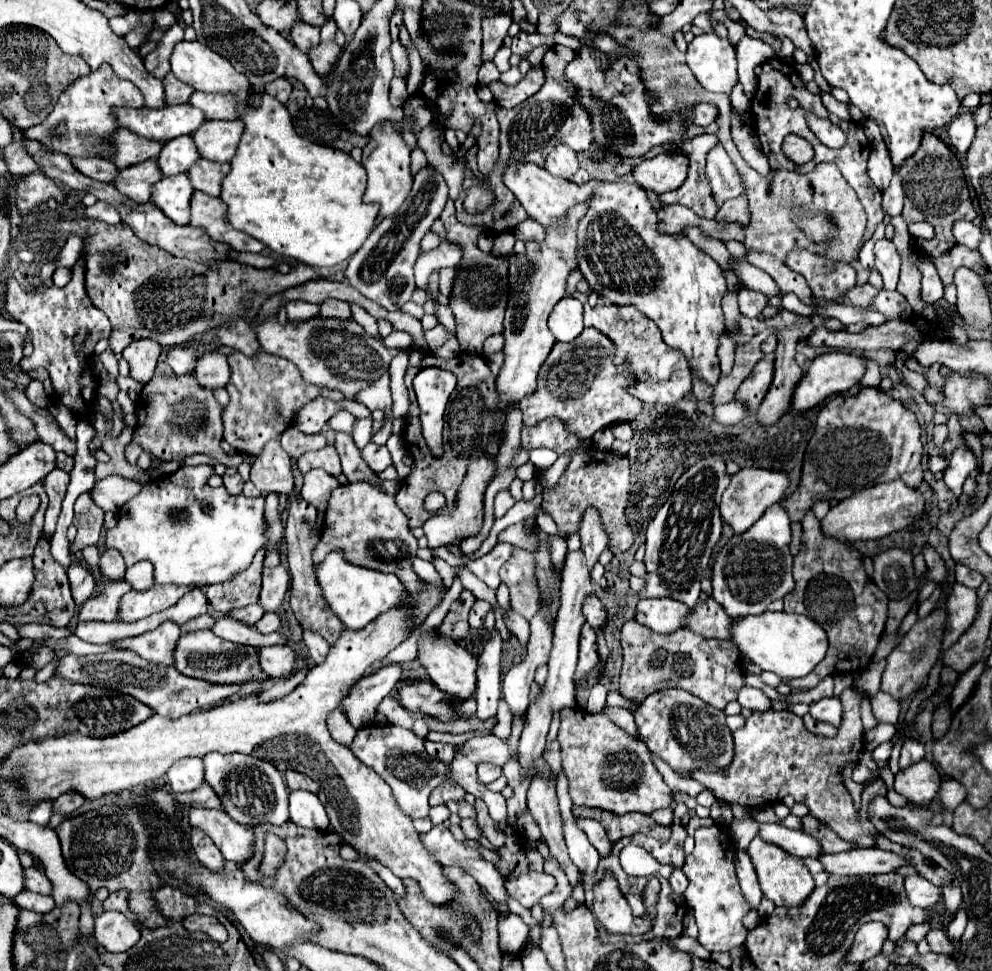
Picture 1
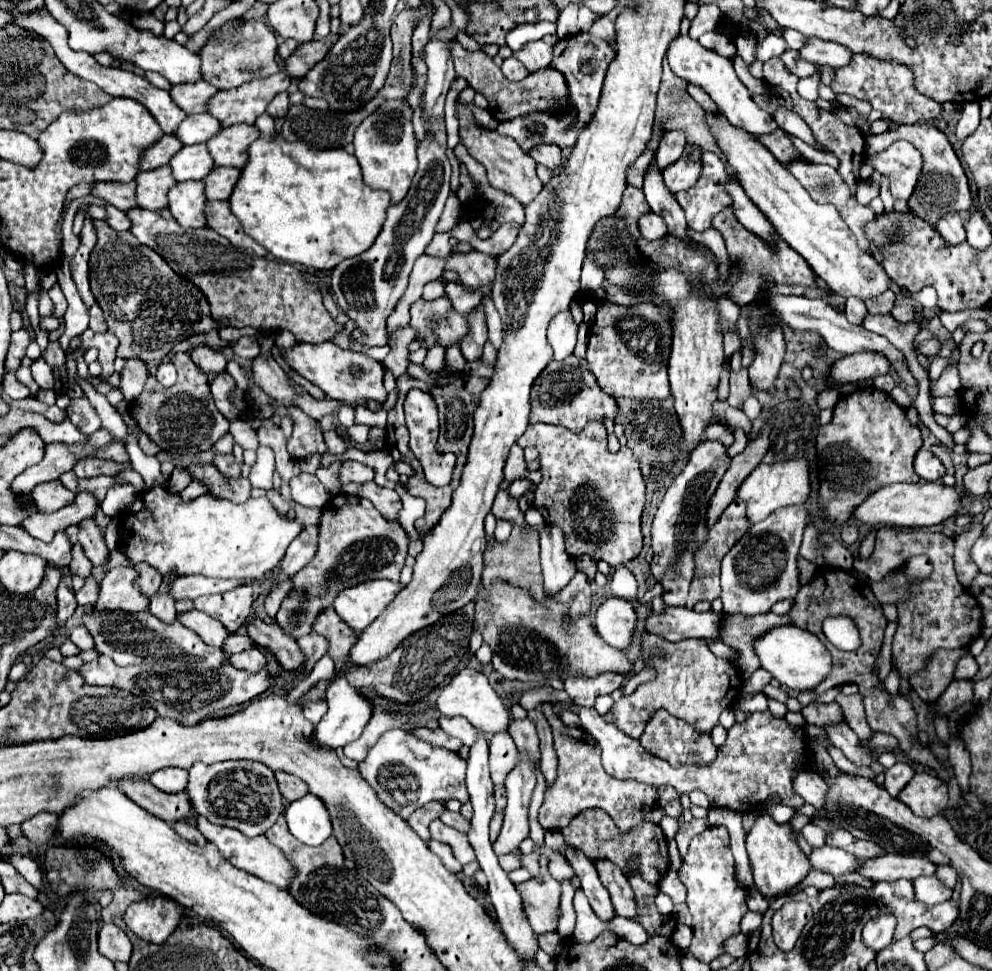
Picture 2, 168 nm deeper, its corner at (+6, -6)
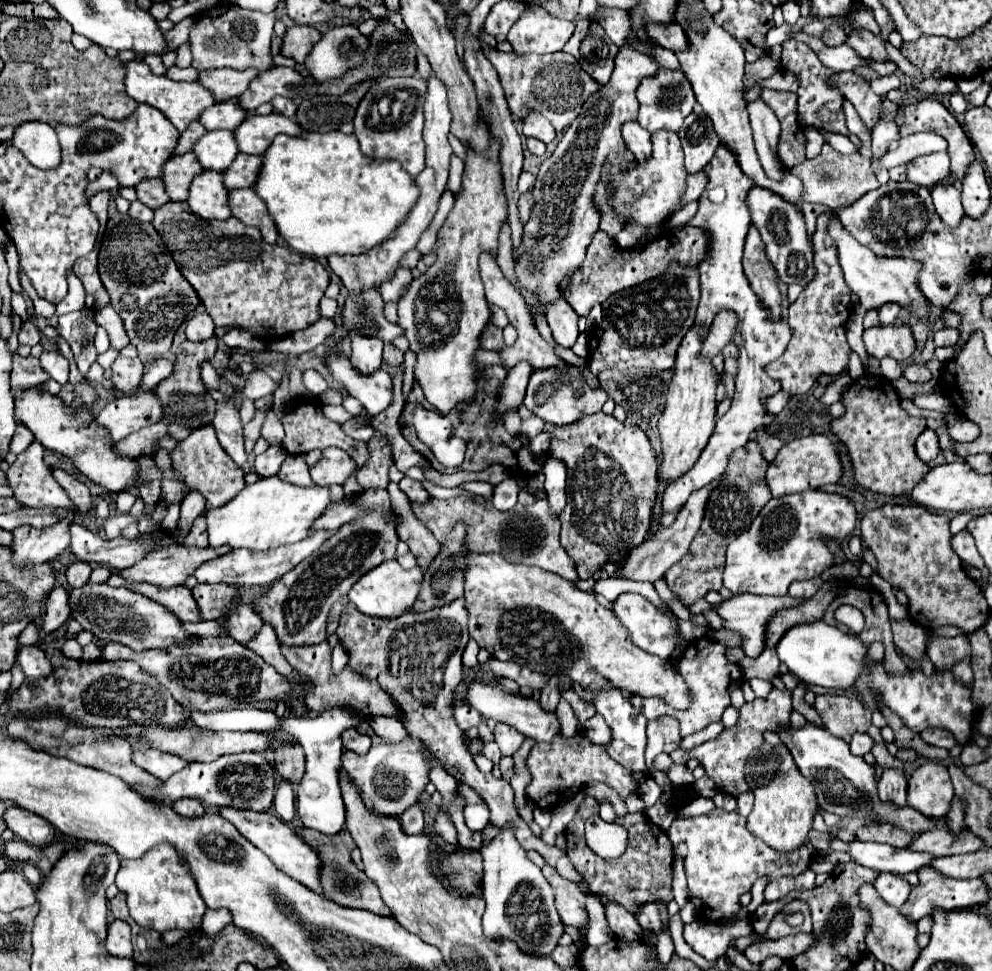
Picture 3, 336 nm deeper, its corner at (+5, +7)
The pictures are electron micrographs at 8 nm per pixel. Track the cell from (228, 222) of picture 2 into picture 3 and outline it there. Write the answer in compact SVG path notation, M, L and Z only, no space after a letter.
M233 189L229 191L229 207L231 215L243 221L249 227L257 227L263 235L263 241L277 243L279 235L275 223L267 217L267 207L259 197L255 197L253 189Z

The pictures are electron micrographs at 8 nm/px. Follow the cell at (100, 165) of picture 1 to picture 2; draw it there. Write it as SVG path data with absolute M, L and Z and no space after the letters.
M100 182L100 184L94 184L94 192L92 194L108 200L108 204L112 204L118 210L126 212L130 208L138 208L136 198L134 198L134 190L136 190L136 182L128 182L128 184Z

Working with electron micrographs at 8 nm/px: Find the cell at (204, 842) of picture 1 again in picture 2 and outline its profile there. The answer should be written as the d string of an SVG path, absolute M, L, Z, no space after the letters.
M178 820L178 822L174 822L174 830L182 836L182 838L186 838L188 842L194 842L194 844L198 844L198 846L204 846L206 844L206 838L200 834L200 830L192 824L192 822L188 822L188 820Z

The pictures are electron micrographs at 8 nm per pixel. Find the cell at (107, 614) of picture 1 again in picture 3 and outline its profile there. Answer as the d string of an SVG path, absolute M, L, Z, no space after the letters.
M171 545L159 551L149 551L143 559L117 575L129 583L151 583L155 587L175 587L193 575L193 569L205 561L227 553L229 549L187 549L185 545Z

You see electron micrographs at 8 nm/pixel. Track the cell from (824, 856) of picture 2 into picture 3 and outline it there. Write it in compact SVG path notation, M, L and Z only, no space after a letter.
M851 841L847 843L847 855L869 869L875 871L893 871L893 873L909 873L919 867L927 867L933 857L927 853L911 853L909 849L897 849L885 843L867 843L867 841Z

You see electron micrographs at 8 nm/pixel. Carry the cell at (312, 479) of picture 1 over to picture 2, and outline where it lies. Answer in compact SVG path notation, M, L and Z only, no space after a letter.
M298 474L290 480L290 496L294 502L302 506L324 506L328 502L328 494L316 474Z

